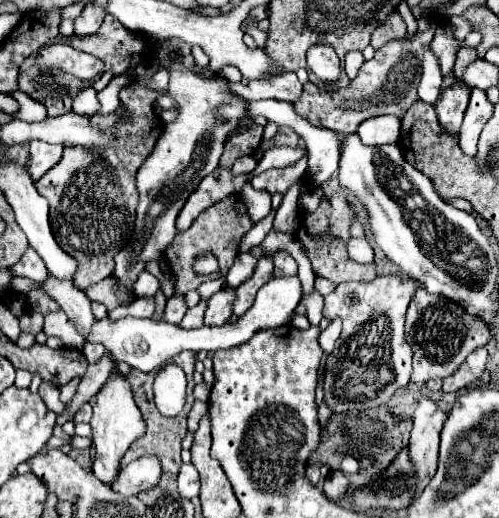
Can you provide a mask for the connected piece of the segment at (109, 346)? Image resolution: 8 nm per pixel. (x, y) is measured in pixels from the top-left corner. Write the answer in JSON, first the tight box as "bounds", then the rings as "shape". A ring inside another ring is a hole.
{"bounds":[86,276,302,372],"shape":[[[280,276],[280,278],[272,278],[268,284],[264,284],[258,290],[252,308],[242,318],[238,318],[234,324],[224,324],[216,328],[202,326],[198,330],[184,330],[180,326],[166,324],[166,322],[152,320],[152,318],[142,320],[142,318],[126,316],[120,320],[110,320],[106,316],[102,320],[96,320],[96,324],[92,324],[92,332],[88,332],[86,342],[102,344],[116,358],[116,362],[126,362],[132,368],[142,370],[142,372],[156,372],[178,352],[184,352],[184,350],[216,352],[222,348],[232,348],[232,346],[248,342],[258,330],[278,328],[278,326],[288,324],[300,298],[302,298],[302,290],[300,290],[298,276]]]}

